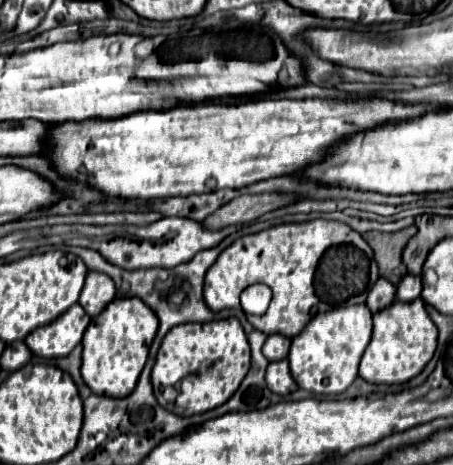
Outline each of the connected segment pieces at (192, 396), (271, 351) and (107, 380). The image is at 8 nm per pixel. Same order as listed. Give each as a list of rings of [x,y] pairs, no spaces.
[[[229,317],[209,323],[185,323],[173,327],[157,353],[151,371],[153,393],[161,407],[175,415],[195,415],[227,401],[249,371],[251,349],[239,319]]]
[[[271,335],[271,337],[267,337],[267,341],[263,345],[263,355],[269,361],[279,361],[279,359],[287,357],[289,347],[291,347],[291,339],[287,339],[285,335]]]
[[[139,297],[113,299],[97,317],[93,317],[81,341],[81,375],[83,381],[91,387],[91,391],[111,397],[129,395],[131,387],[135,387],[145,367],[149,345],[157,333],[157,327],[159,323],[155,313]]]

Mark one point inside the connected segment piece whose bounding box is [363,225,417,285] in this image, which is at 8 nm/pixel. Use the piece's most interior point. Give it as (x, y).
(387, 247)

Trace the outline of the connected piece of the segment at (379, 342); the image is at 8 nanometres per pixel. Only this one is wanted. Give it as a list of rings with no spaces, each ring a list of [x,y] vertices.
[[[421,299],[409,303],[391,303],[391,307],[385,307],[373,315],[373,337],[361,357],[359,377],[369,383],[405,383],[421,373],[421,369],[433,357],[435,347],[437,327],[425,311],[425,303]]]

